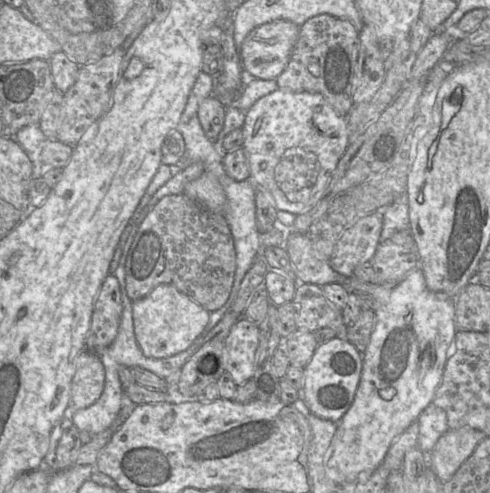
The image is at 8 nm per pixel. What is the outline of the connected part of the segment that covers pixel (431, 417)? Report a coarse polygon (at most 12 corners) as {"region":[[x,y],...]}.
{"region":[[430,403],[419,415],[418,447],[430,453],[448,431],[446,412]]}

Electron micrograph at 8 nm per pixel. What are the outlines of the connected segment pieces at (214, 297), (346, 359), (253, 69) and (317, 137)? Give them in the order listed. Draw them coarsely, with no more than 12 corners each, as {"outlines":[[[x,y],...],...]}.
{"outlines":[[[161,198],[126,256],[132,301],[174,286],[208,312],[236,271],[221,213]],[[347,339],[319,344],[301,397],[338,423],[350,408],[363,354]],[[274,20],[245,37],[239,56],[247,78],[276,80],[300,27]],[[276,89],[245,112],[250,180],[295,216],[348,146],[323,95]]]}

